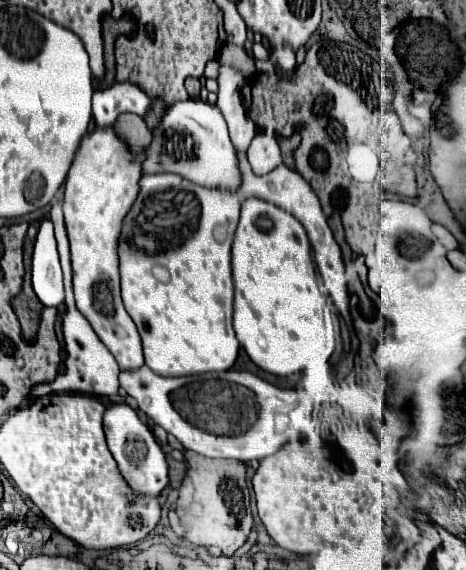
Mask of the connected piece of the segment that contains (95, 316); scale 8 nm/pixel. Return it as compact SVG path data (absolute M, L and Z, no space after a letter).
M94 128L94 132L84 136L80 144L72 168L68 170L64 192L64 218L72 252L76 306L116 358L122 372L144 366L138 330L122 306L116 256L122 218L136 200L142 160L144 152L134 158L112 128Z

